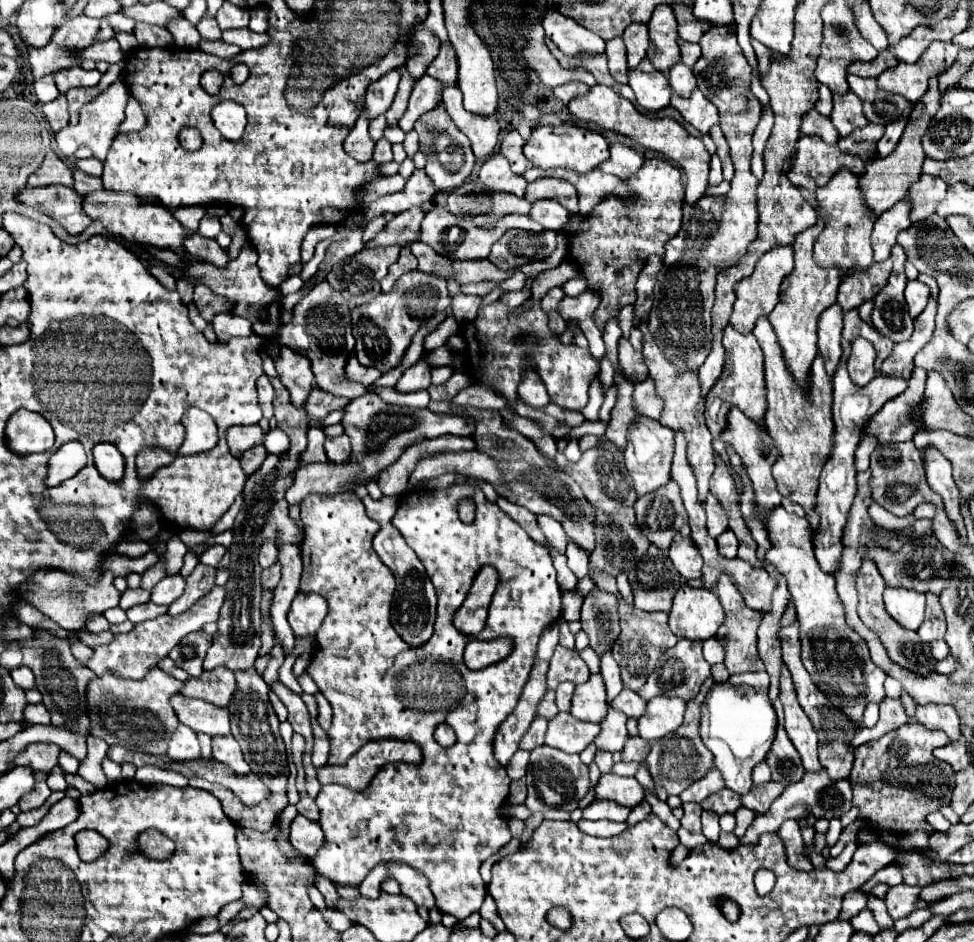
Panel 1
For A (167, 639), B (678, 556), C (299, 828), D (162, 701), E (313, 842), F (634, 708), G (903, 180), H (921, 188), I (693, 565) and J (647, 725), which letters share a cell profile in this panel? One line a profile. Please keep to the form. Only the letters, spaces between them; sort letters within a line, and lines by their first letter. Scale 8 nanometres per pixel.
A
B I
C E
D
F
G
H
J

